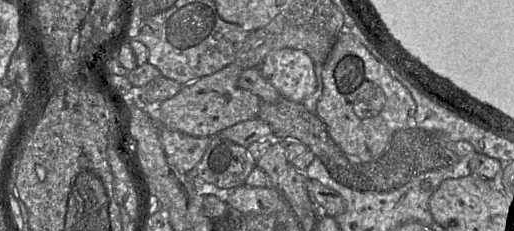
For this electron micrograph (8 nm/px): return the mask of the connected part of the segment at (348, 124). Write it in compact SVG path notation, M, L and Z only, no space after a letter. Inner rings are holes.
M341 33L323 65L323 92L315 114L341 151L353 161L369 162L378 158L393 134L413 124L416 105L408 90L393 79L387 70L349 33Z

